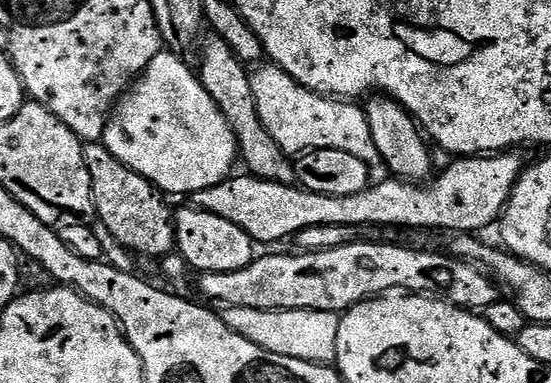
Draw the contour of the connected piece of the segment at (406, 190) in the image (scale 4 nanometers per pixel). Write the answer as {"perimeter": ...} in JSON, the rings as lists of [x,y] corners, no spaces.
{"perimeter":[[[493,152],[483,156],[460,156],[437,173],[427,184],[388,180],[369,185],[354,196],[339,198],[314,194],[299,185],[287,186],[251,176],[229,176],[208,190],[191,195],[191,205],[214,212],[230,224],[238,224],[253,242],[280,242],[302,233],[304,229],[322,225],[413,226],[416,230],[448,230],[447,232],[481,232],[499,223],[512,190],[526,169],[526,162],[516,152]]]}

